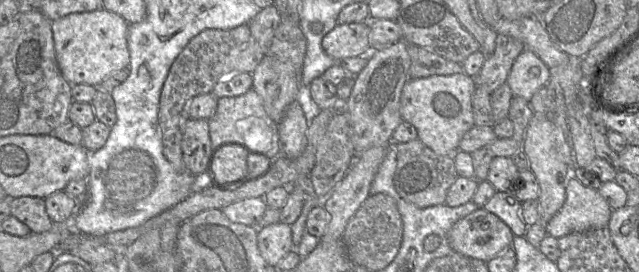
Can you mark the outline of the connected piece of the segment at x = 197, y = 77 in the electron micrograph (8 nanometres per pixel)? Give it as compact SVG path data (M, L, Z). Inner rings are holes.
M242 24L227 30L206 29L200 32L174 60L162 88L158 120L163 154L178 173L187 172L181 141L190 100L195 96L211 93L215 84L225 76L242 72L252 74L265 55L252 36L249 24Z

